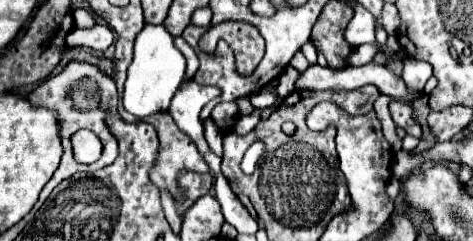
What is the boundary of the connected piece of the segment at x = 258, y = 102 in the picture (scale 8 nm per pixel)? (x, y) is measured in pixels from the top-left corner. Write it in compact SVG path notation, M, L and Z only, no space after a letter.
M261 88L257 90L255 94L249 94L247 98L251 100L253 108L259 108L259 110L263 110L263 108L267 108L267 106L271 106L271 104L275 102L276 95L269 92L265 88Z

